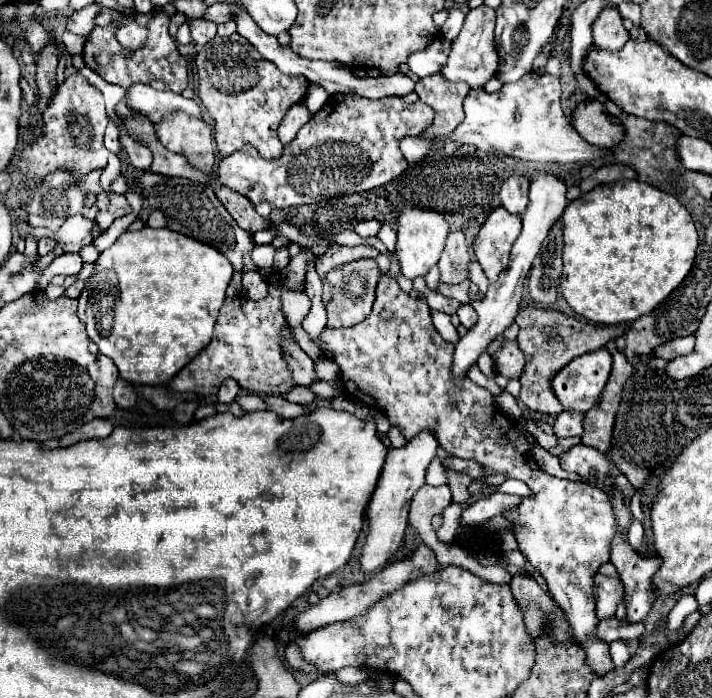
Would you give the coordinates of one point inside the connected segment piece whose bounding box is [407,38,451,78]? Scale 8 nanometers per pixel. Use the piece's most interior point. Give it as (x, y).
(430, 61)

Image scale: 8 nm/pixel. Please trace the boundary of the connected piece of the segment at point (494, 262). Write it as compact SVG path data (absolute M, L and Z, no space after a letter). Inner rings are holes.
M503 206L495 208L475 238L475 256L489 278L497 282L499 274L509 266L509 252L521 232L521 216L509 214Z

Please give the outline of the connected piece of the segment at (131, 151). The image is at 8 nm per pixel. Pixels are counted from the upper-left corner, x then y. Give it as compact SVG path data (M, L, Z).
M121 130L121 136L119 136L119 142L121 142L121 146L127 150L127 154L129 154L129 162L135 166L135 168L139 168L139 170L149 170L149 166L151 166L151 150L147 150L143 144L139 146L135 140L131 140L131 138L127 138L127 134L123 134L123 130Z

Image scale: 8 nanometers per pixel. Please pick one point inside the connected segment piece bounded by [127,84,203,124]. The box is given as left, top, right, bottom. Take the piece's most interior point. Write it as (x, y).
(154, 104)

